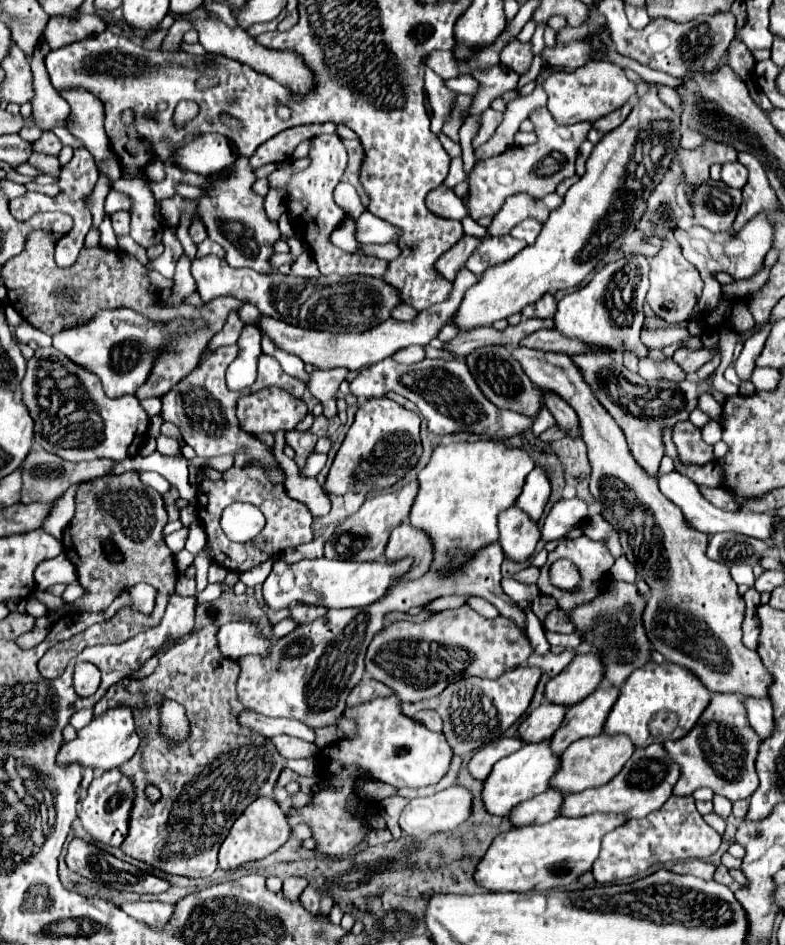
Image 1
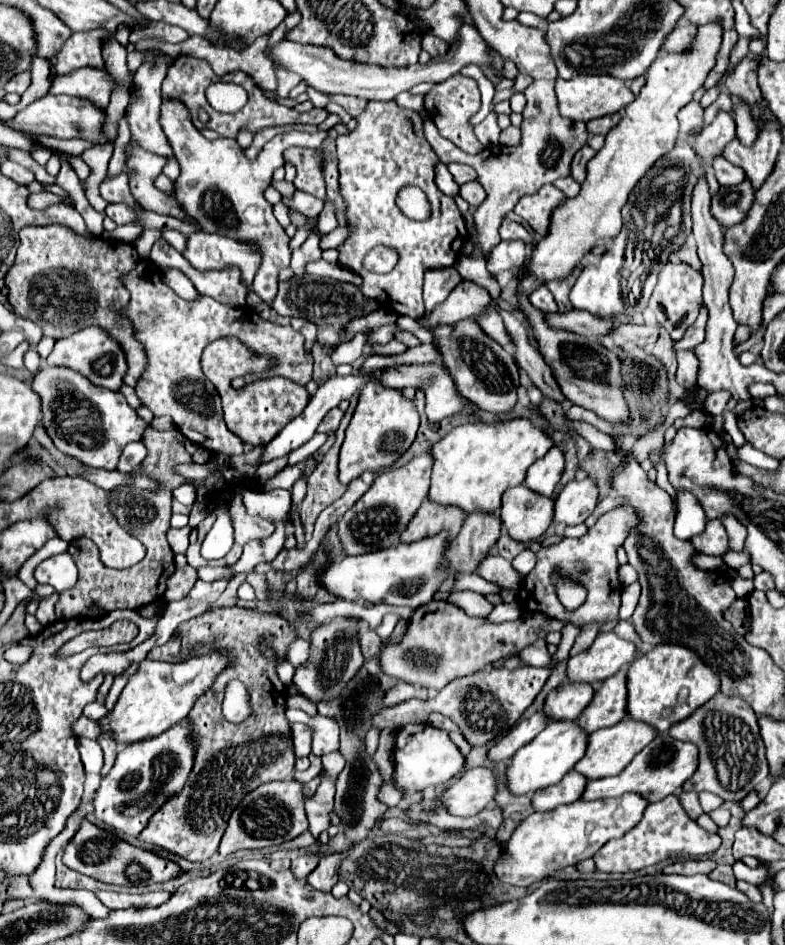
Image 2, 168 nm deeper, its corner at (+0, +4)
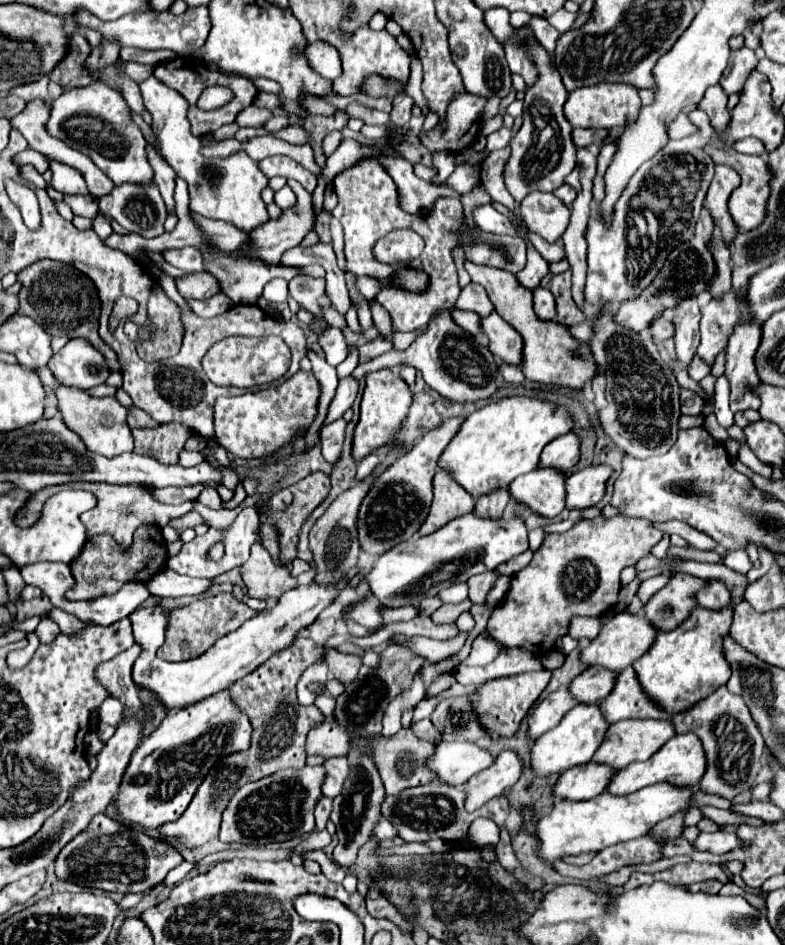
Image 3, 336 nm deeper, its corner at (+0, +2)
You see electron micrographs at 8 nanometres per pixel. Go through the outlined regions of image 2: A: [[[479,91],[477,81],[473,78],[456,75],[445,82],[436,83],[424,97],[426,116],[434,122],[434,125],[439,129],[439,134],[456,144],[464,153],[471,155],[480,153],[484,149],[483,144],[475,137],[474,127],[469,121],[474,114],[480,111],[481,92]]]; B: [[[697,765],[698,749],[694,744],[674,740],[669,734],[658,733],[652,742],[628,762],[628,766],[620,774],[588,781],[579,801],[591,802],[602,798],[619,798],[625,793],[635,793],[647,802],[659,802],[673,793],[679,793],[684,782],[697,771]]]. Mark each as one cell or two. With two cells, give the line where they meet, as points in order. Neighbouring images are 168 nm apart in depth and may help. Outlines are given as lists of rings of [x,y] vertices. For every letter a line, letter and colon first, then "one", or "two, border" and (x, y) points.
A: one
B: one

